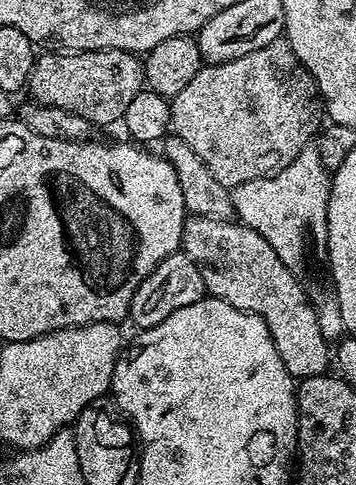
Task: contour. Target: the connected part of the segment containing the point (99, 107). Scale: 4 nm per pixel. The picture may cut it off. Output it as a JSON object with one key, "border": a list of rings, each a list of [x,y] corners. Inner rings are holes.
{"border":[[[100,49],[86,53],[66,53],[64,51],[45,51],[34,60],[33,70],[29,76],[27,93],[32,100],[47,107],[59,107],[59,111],[71,111],[71,115],[83,115],[90,126],[113,125],[122,120],[135,95],[145,88],[145,66],[136,53],[122,49]]]}

